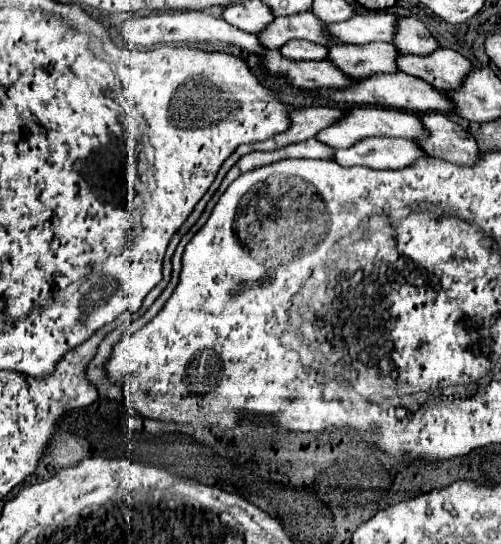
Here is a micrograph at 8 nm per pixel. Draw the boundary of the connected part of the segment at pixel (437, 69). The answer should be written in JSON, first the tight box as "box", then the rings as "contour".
{"box":[399,48,475,90],"contour":[[[439,48],[429,56],[415,56],[415,54],[399,56],[401,72],[419,76],[423,80],[431,80],[431,84],[445,90],[461,88],[463,80],[471,74],[473,68],[475,66],[469,58],[449,48]]]}

